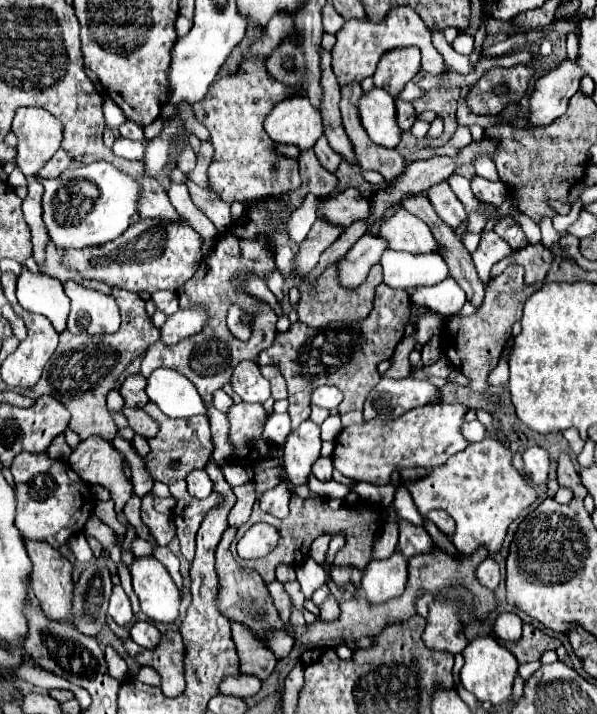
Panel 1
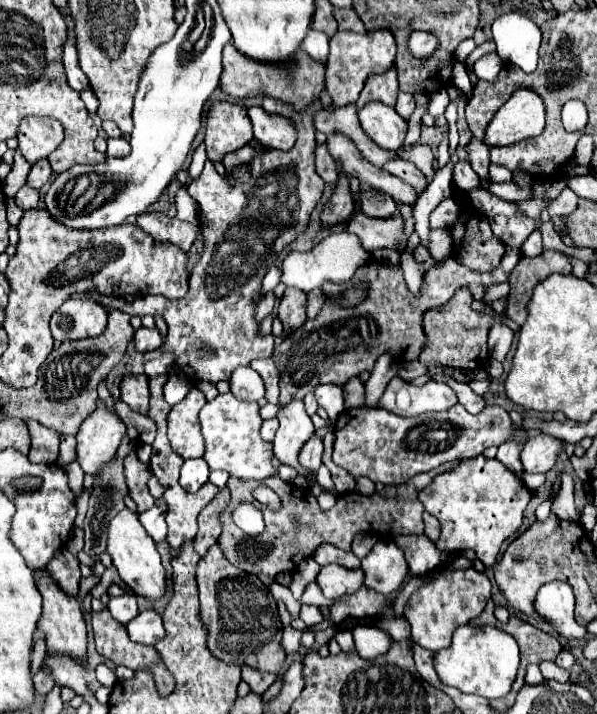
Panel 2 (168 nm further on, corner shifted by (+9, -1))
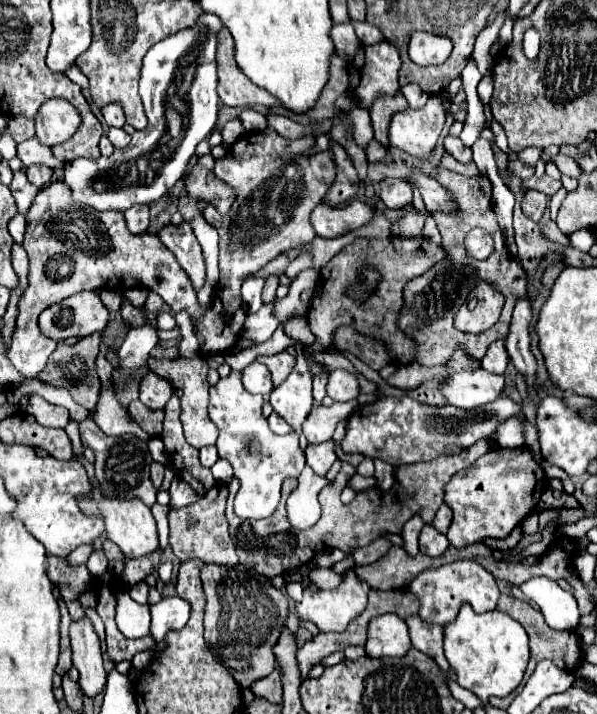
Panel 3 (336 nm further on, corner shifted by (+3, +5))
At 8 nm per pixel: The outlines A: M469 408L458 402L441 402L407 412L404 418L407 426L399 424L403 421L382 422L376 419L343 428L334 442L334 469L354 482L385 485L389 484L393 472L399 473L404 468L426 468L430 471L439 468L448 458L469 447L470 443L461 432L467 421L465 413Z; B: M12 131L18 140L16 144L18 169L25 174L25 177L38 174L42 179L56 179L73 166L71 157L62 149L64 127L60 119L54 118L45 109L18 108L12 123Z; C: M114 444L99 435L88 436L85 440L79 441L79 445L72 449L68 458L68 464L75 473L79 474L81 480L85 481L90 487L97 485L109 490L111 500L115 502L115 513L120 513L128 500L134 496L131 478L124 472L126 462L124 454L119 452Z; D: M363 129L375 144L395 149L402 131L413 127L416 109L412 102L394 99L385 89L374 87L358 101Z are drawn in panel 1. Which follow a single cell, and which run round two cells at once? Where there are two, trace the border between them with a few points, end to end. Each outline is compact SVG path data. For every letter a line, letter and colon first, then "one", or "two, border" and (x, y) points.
A: one
B: two, border (61, 149), (38, 170), (38, 173)
C: one
D: two, border (396, 99), (394, 101), (396, 122), (401, 131)

